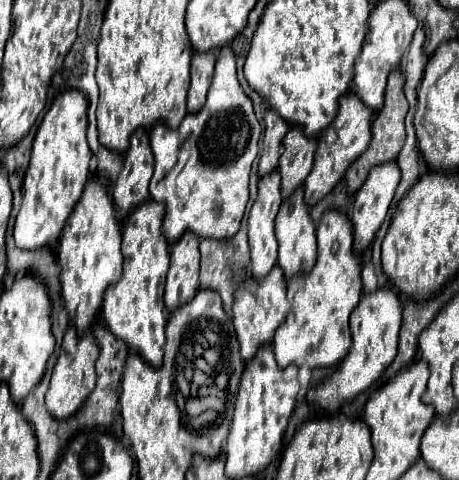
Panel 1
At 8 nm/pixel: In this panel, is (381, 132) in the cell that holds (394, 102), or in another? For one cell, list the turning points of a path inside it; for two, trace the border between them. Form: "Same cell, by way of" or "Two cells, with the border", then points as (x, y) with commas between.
Same cell, by way of (378, 129)

